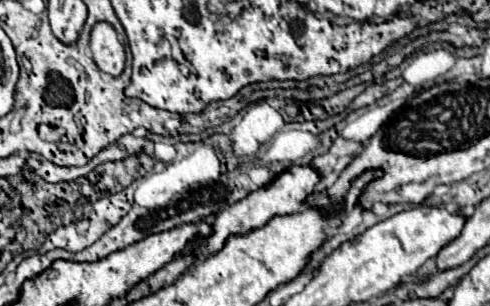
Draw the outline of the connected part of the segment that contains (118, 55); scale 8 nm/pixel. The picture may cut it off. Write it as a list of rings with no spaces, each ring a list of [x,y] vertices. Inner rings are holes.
[[[97,22],[91,32],[91,52],[97,68],[105,74],[119,76],[125,68],[125,48],[117,40],[111,24]]]

